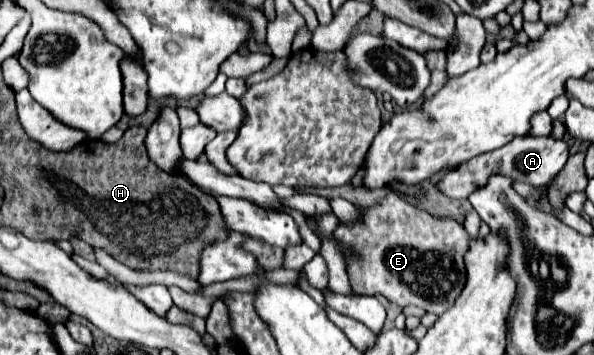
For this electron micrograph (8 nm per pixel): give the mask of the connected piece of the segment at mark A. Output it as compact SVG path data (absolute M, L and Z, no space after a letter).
M522 136L522 138L514 138L512 142L508 142L498 150L480 154L470 162L464 162L454 170L448 170L436 182L436 188L452 200L462 200L462 198L468 198L474 190L480 190L482 186L486 186L488 178L494 174L502 174L518 182L528 182L530 186L542 186L550 182L564 168L566 160L568 160L568 144L564 140L556 140L552 136L538 136L538 138Z

